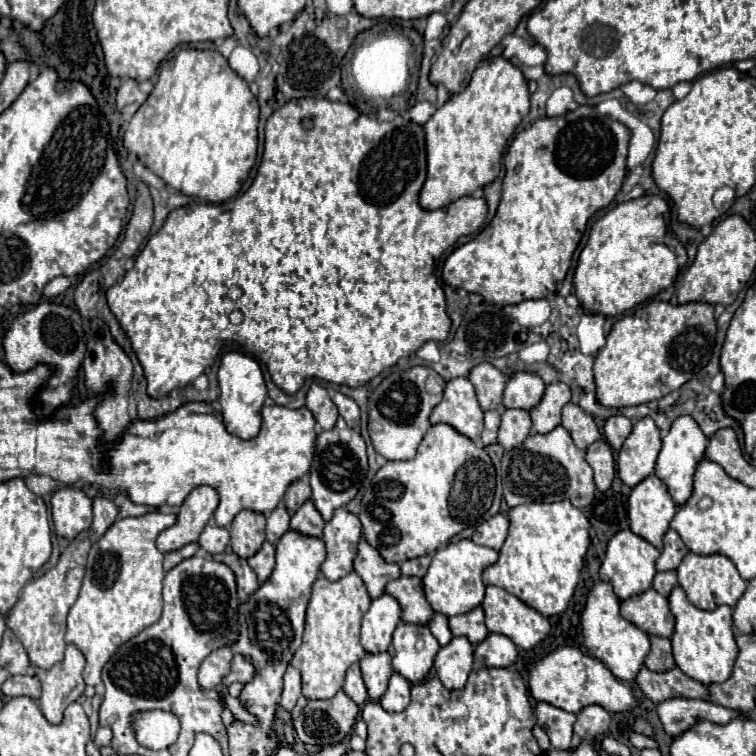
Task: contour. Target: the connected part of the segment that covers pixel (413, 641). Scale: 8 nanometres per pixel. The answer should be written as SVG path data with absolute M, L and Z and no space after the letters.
M400 622L394 630L388 654L392 658L394 672L400 672L400 676L404 676L410 684L420 684L420 680L430 676L438 650L440 644L428 626Z

